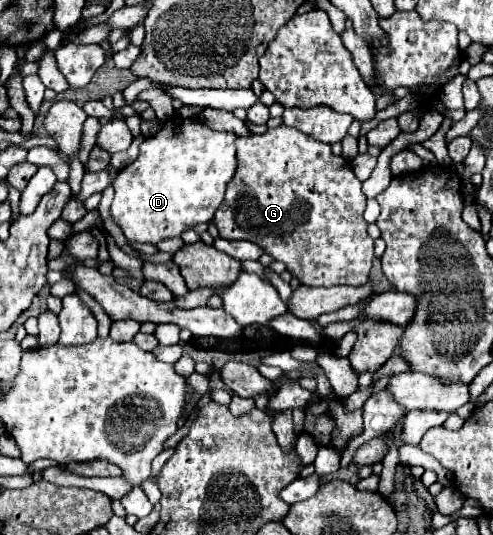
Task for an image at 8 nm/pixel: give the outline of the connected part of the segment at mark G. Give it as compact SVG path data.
M279 125L275 129L269 129L263 135L251 135L251 137L239 137L237 139L237 171L233 175L233 179L227 185L225 191L225 199L221 203L221 209L215 213L213 223L219 229L219 235L223 239L247 239L251 243L259 243L259 247L271 255L277 261L283 261L287 265L287 271L297 277L301 281L301 285L307 287L333 287L333 285L363 285L369 279L369 271L371 271L371 263L373 263L373 239L367 233L367 221L363 219L363 211L365 211L365 201L367 197L361 191L361 181L355 177L351 161L337 157L331 153L331 145L321 143L305 133L301 133L299 129L287 127L287 125Z

